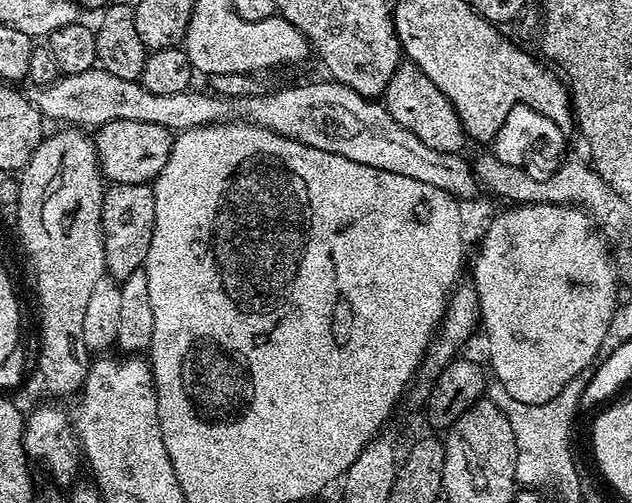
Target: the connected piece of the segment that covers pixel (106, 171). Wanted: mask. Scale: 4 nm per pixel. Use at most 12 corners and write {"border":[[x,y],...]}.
{"border":[[110,120],[94,134],[112,184],[151,183],[173,131]]}

